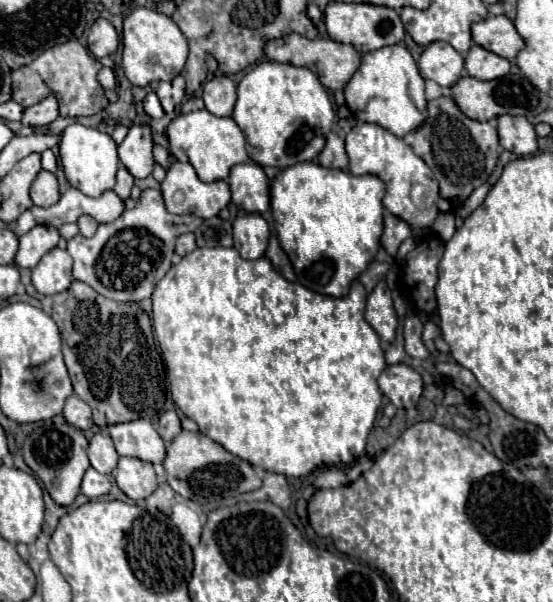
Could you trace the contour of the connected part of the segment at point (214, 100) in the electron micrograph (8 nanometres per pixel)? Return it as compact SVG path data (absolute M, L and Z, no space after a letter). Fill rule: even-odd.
M216 76L204 84L204 104L214 116L230 116L236 104L236 86L228 76Z

